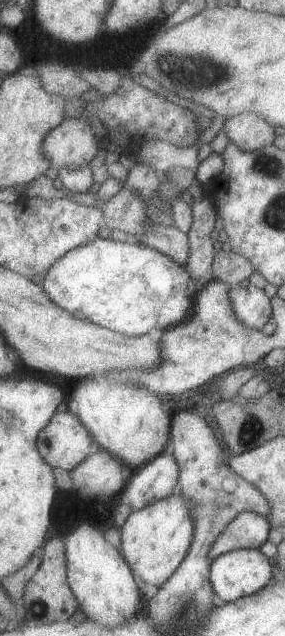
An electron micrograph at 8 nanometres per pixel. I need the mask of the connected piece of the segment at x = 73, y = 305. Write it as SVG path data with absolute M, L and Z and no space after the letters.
M98 238L94 243L72 250L44 276L44 285L50 297L76 317L84 318L105 328L129 336L145 336L180 326L197 311L197 301L202 287L191 271L178 260L158 248L137 240L125 243Z

